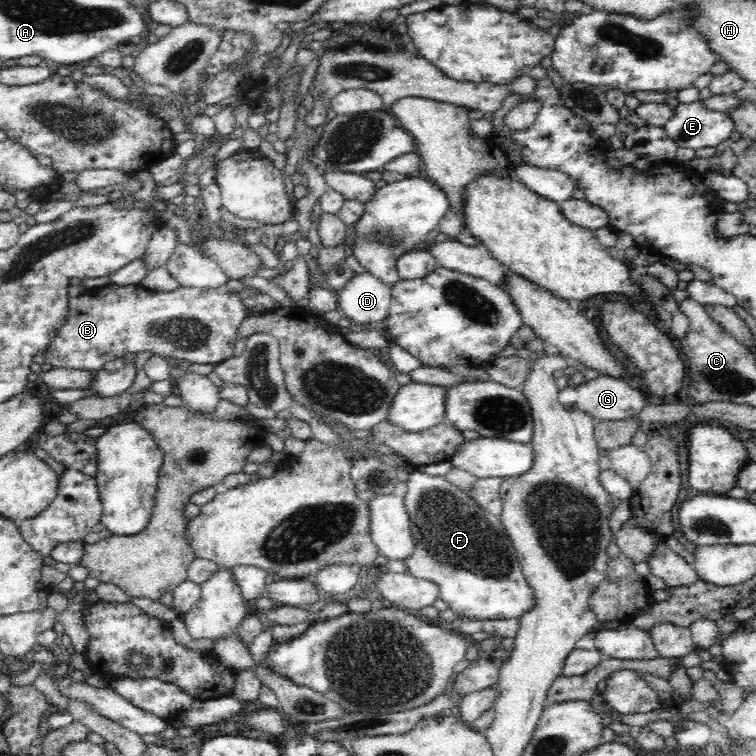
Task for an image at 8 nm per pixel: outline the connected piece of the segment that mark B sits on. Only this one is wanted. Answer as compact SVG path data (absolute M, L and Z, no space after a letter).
M109 284L99 289L90 289L78 297L68 298L66 324L61 326L46 352L45 362L56 368L86 369L102 373L106 362L126 353L149 350L153 355L196 364L219 365L234 356L234 346L242 336L239 328L248 318L248 307L242 301L244 295L222 284L216 288L190 288L180 286L172 292L148 290L138 284Z

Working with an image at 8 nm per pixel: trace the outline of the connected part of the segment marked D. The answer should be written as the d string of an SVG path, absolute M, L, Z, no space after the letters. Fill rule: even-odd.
M369 272L355 273L337 296L342 316L356 324L382 324L387 320L391 287Z

